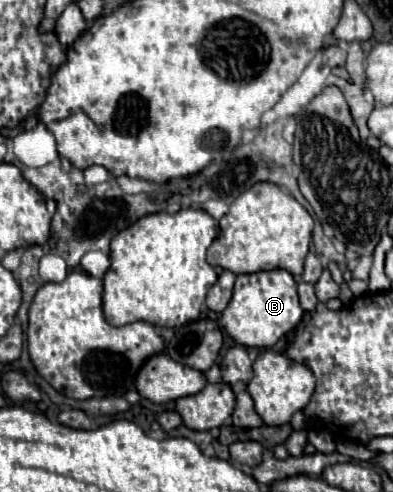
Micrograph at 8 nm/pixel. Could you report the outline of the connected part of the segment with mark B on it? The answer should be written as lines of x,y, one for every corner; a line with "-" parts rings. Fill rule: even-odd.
287,270
239,274
229,306
221,314
221,326
241,346
273,348
303,318
297,298
297,280

